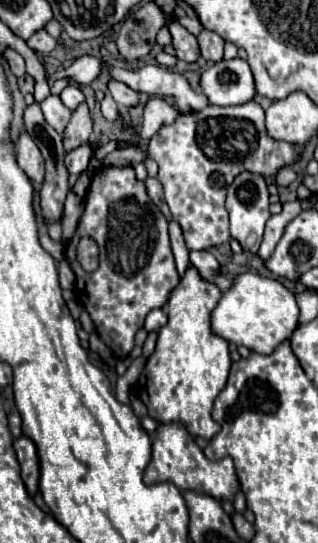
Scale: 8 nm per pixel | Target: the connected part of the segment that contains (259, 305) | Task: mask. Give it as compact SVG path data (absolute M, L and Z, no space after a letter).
M243 272L233 278L231 288L221 294L219 304L211 312L211 330L227 342L243 344L259 354L271 354L277 344L281 344L285 338L291 338L297 328L297 316L299 308L295 294L279 280Z

